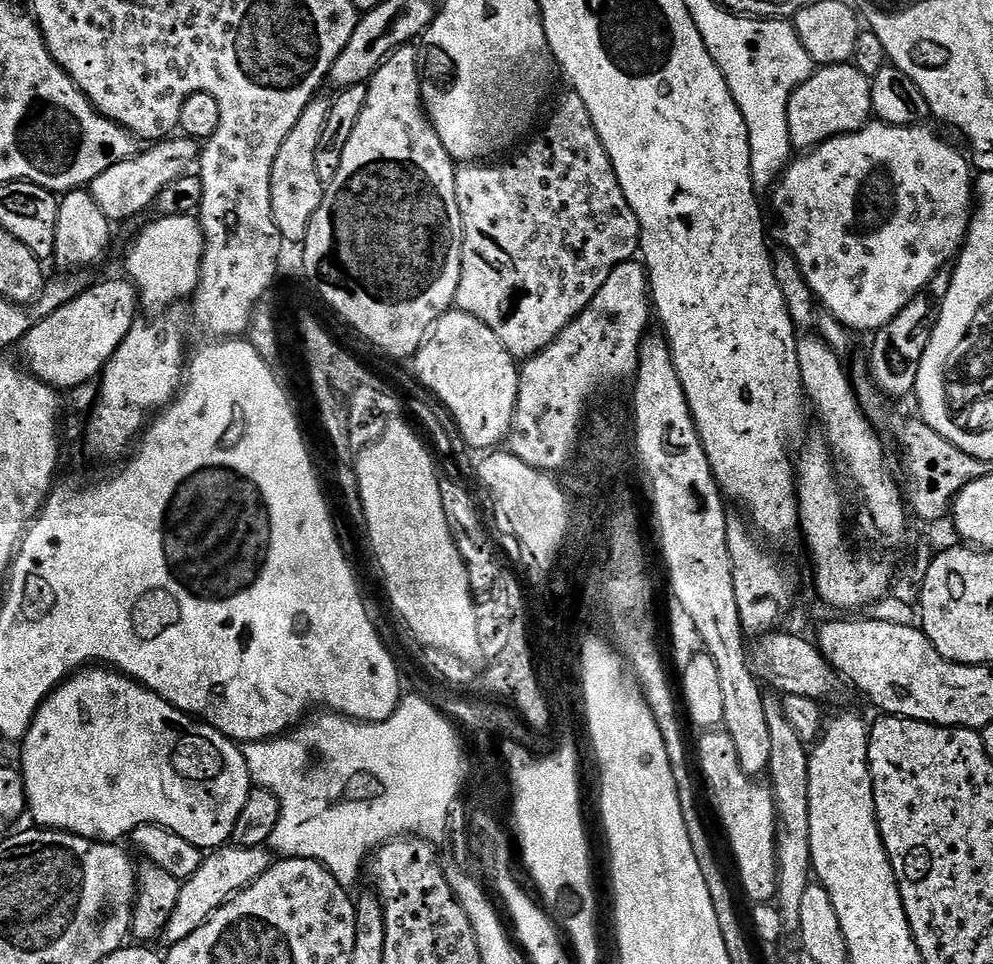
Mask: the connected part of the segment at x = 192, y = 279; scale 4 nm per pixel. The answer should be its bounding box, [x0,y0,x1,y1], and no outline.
[126,215,204,308]

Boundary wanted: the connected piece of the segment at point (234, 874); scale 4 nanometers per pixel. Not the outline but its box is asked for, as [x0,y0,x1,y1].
[162,846,274,946]

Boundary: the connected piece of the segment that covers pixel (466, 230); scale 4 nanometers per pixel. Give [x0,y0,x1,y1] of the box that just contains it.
[455,90,640,358]

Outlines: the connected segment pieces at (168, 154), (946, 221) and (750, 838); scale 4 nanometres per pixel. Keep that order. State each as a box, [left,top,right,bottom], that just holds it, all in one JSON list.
[[90,138,201,222],[771,122,974,334],[700,730,776,904]]

